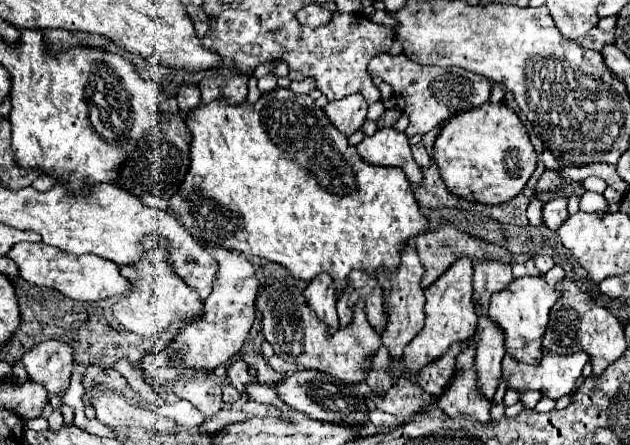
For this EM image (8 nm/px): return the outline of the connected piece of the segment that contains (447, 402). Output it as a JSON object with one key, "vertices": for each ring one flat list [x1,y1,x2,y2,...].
{"vertices":[[467,343,467,349,457,357,457,373,449,389,437,399,437,407,443,409,449,417,471,417,479,423,489,423,491,403,481,397,477,391,477,377,473,369,475,343]]}

